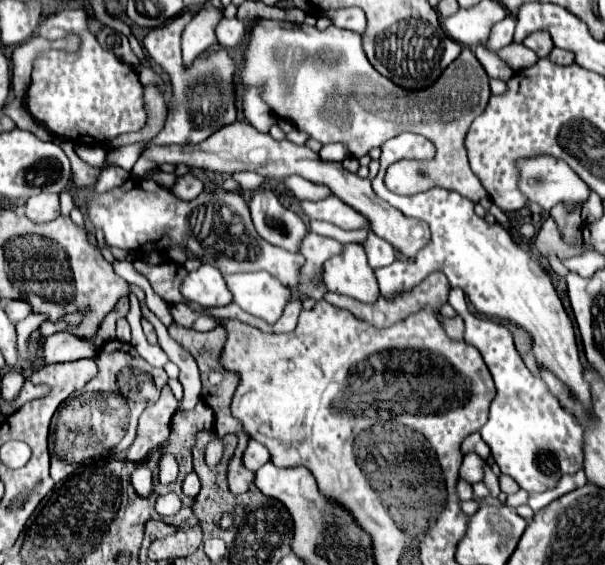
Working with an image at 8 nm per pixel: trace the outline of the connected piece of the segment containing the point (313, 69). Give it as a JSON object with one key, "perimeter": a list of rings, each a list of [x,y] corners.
{"perimeter":[[[261,19],[253,29],[249,43],[245,47],[245,65],[241,67],[241,79],[247,85],[265,85],[263,99],[273,109],[277,117],[293,121],[293,125],[305,133],[309,133],[313,139],[325,143],[345,143],[349,145],[351,155],[367,155],[369,149],[379,147],[381,143],[396,137],[403,131],[413,131],[419,135],[425,135],[435,145],[435,157],[429,161],[417,161],[417,159],[401,159],[389,166],[389,172],[385,174],[385,185],[397,193],[421,193],[431,187],[443,187],[457,191],[459,195],[467,197],[473,203],[479,203],[483,197],[487,197],[485,187],[481,185],[479,177],[471,171],[469,159],[467,159],[467,147],[465,137],[471,127],[471,121],[481,115],[481,111],[487,107],[487,101],[491,97],[489,91],[489,77],[477,57],[471,49],[463,49],[461,55],[447,67],[447,71],[439,77],[439,81],[433,83],[431,89],[413,93],[405,91],[401,87],[395,87],[387,77],[379,75],[371,63],[367,63],[363,41],[357,33],[329,27],[325,31],[313,29],[309,25],[291,25],[289,21],[275,21],[275,19]]]}

